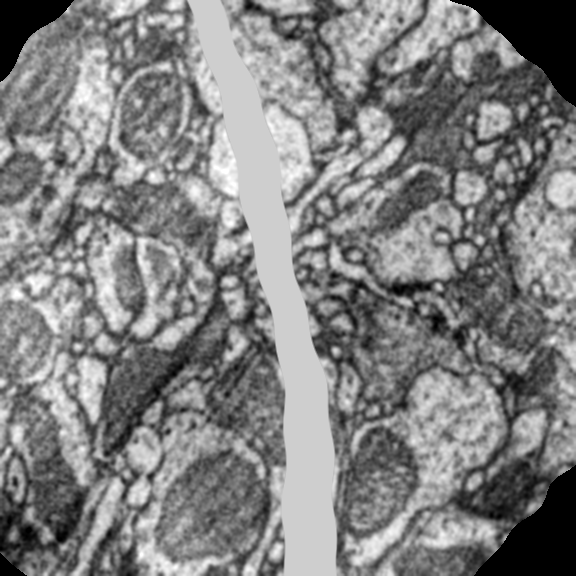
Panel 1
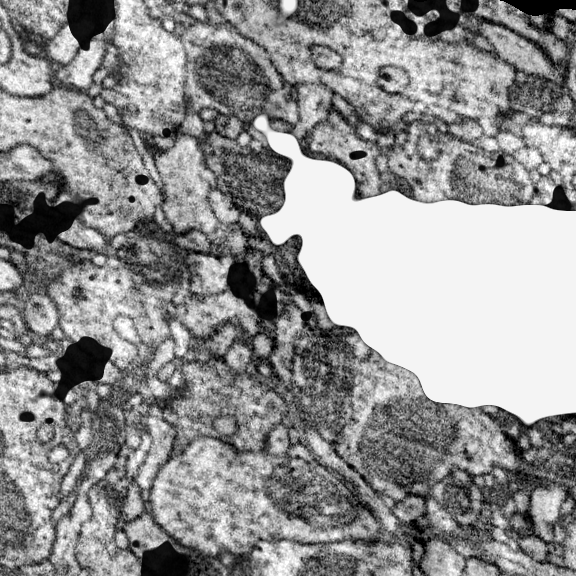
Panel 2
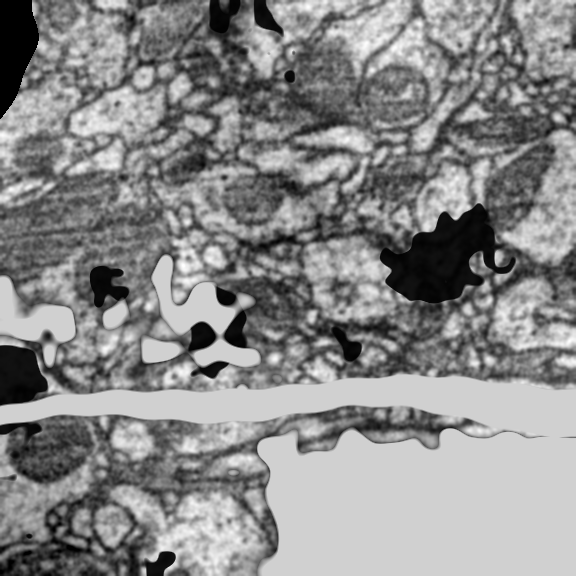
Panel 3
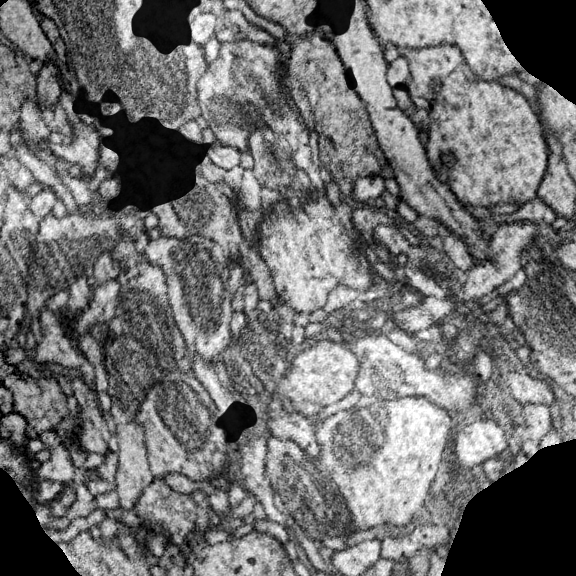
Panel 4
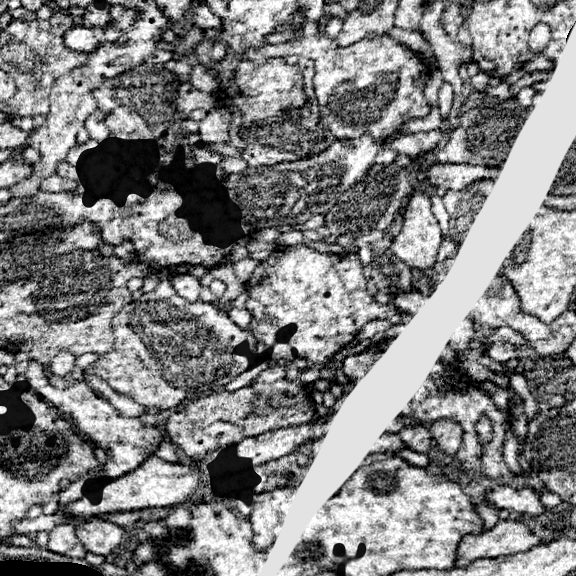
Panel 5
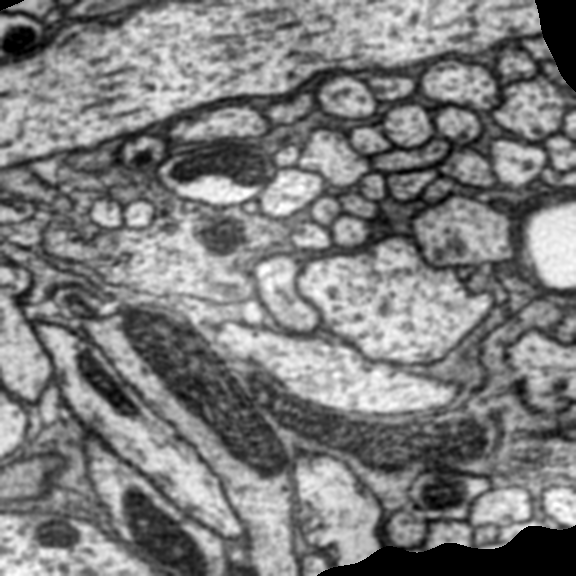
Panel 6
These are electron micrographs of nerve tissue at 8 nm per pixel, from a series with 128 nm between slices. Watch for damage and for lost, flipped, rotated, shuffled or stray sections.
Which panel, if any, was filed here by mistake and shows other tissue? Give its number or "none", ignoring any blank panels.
6

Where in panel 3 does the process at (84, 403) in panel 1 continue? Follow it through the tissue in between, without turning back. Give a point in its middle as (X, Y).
(302, 168)

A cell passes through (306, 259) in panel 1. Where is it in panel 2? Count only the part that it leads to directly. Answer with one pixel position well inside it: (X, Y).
(211, 273)

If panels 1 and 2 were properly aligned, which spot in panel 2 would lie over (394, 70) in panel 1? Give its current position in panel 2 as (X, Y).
(55, 170)

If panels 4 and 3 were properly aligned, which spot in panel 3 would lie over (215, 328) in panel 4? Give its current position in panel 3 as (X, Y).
(351, 169)

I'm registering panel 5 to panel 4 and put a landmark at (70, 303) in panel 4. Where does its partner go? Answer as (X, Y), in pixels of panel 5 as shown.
(195, 84)

